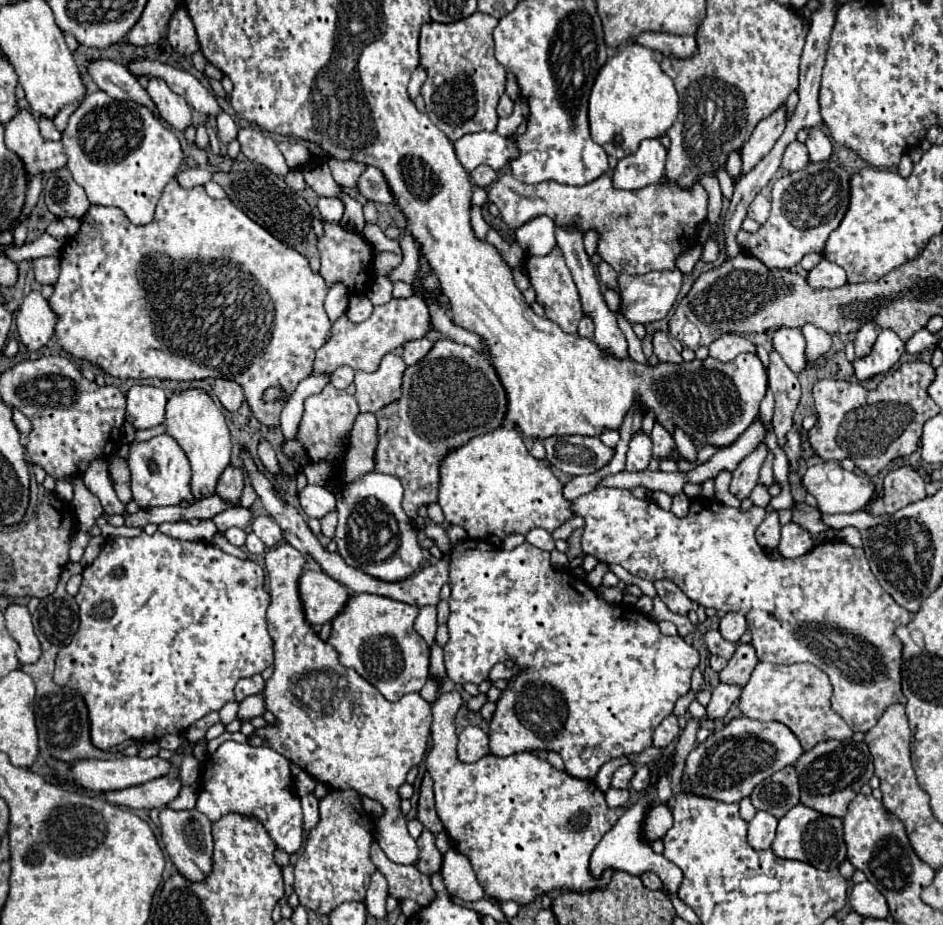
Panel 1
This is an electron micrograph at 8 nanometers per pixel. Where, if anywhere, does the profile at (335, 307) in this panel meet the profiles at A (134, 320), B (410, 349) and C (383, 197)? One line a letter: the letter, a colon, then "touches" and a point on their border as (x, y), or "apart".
A: touches (324, 308)
B: apart
C: apart

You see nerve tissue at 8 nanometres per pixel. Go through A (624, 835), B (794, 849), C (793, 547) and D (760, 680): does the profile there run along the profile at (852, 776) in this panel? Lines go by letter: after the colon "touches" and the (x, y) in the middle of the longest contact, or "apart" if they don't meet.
A: apart
B: touches (819, 811)
C: apart
D: touches (827, 741)

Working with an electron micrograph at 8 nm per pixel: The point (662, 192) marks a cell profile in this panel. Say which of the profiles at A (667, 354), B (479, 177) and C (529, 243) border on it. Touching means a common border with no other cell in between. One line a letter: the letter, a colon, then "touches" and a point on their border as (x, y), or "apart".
A: apart
B: touches (494, 182)
C: touches (536, 217)

